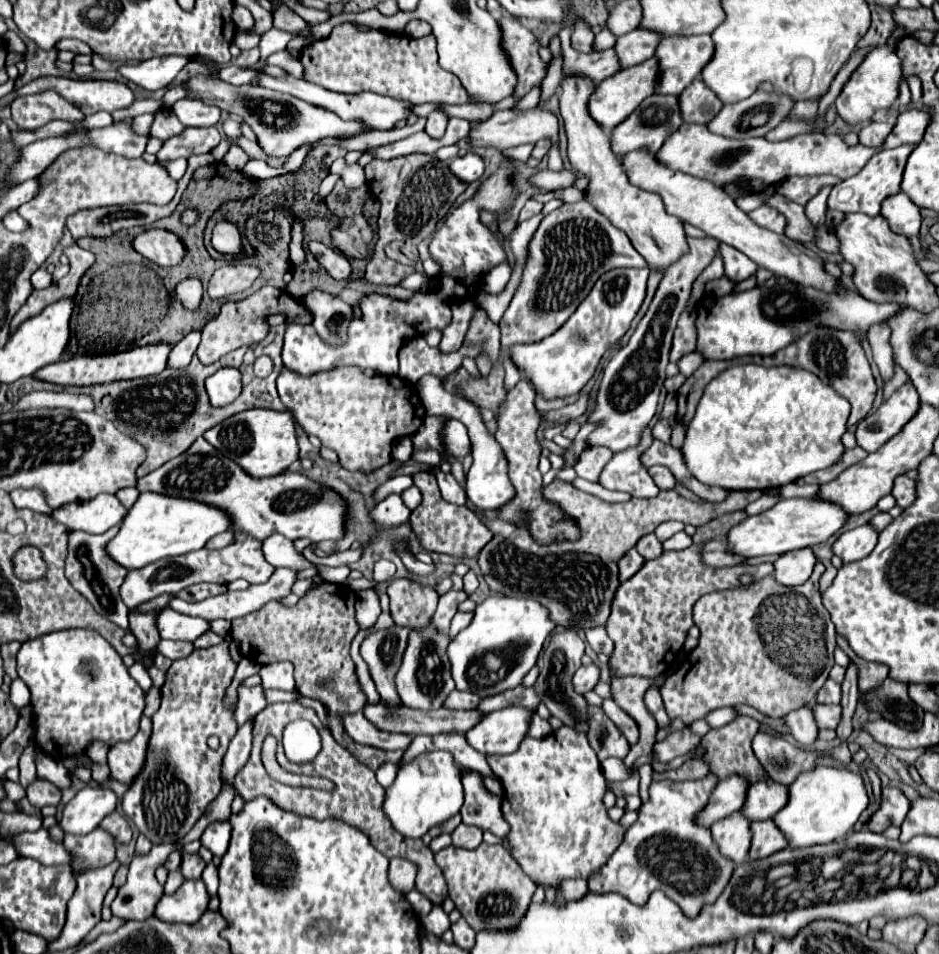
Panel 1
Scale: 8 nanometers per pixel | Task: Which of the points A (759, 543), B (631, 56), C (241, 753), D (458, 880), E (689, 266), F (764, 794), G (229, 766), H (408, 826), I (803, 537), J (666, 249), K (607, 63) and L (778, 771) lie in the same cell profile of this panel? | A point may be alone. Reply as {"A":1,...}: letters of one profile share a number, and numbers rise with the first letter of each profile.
{"A":1,"B":2,"C":3,"D":4,"E":5,"F":6,"G":3,"H":7,"I":1,"J":8,"K":9,"L":10}

